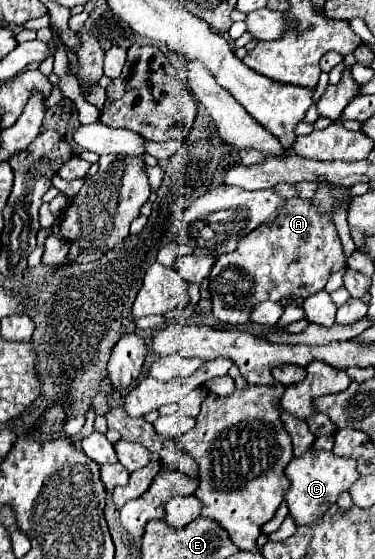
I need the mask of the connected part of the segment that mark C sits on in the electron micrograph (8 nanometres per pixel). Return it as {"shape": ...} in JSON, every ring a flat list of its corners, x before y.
{"shape":[[310,449,302,457,294,457,290,465,286,467,286,477,290,479,290,491,286,493,286,503,290,509,290,515,294,517,296,525,312,525,316,523,326,511,336,505,340,495,344,491,350,491,350,487,358,481,358,469,354,459,336,457,332,451,314,451]]}

